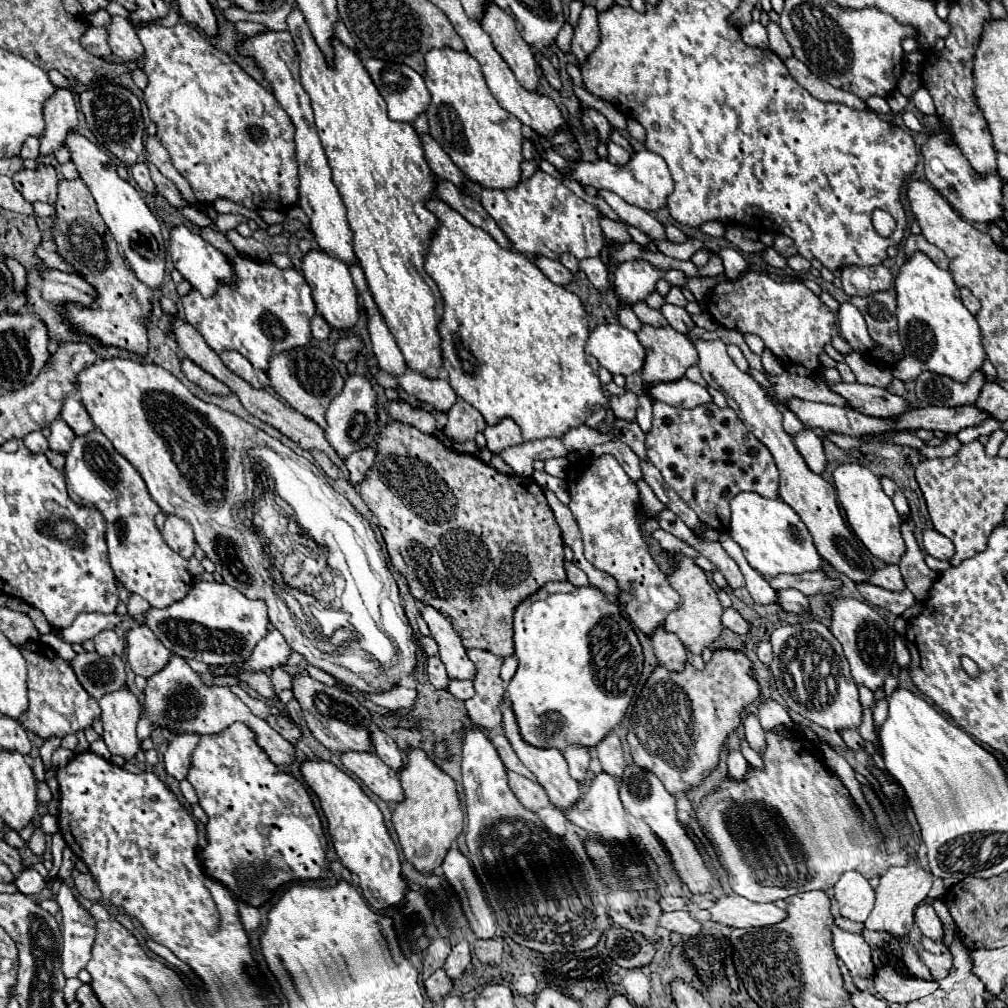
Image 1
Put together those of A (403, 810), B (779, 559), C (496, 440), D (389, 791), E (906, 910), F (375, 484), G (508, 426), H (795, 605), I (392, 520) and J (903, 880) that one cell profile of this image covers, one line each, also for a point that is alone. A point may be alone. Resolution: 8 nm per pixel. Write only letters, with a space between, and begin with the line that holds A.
A
B
C G
D
E J
F I
H

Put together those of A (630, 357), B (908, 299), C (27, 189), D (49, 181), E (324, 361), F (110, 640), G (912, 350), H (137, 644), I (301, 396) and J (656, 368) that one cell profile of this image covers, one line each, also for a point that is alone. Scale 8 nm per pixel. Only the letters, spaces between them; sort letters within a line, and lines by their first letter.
A
B G
C D
E I
F
H
J

